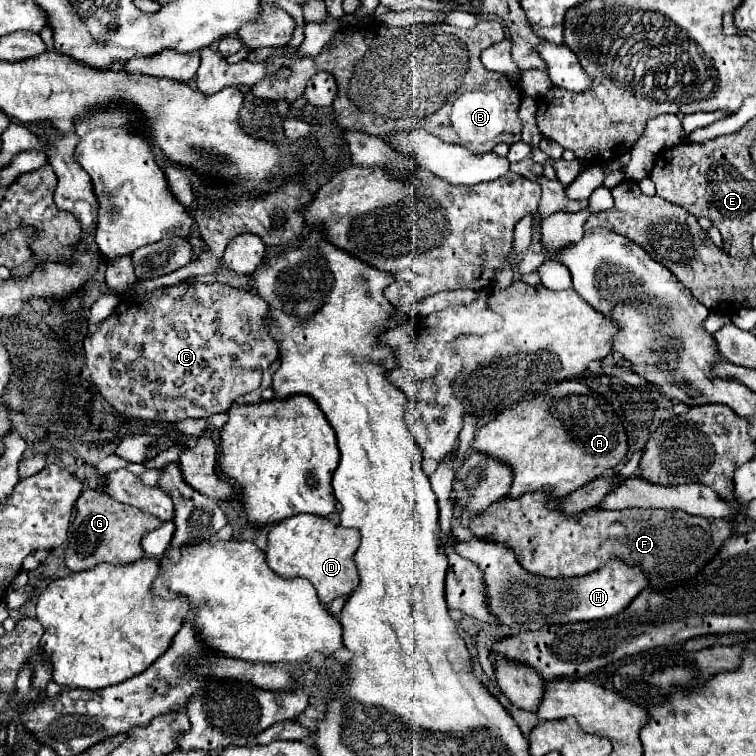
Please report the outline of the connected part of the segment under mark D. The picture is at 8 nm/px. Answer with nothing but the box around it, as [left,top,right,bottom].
[267,514,359,604]

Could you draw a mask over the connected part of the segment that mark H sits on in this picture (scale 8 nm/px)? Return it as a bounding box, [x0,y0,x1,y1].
[455,538,647,632]

